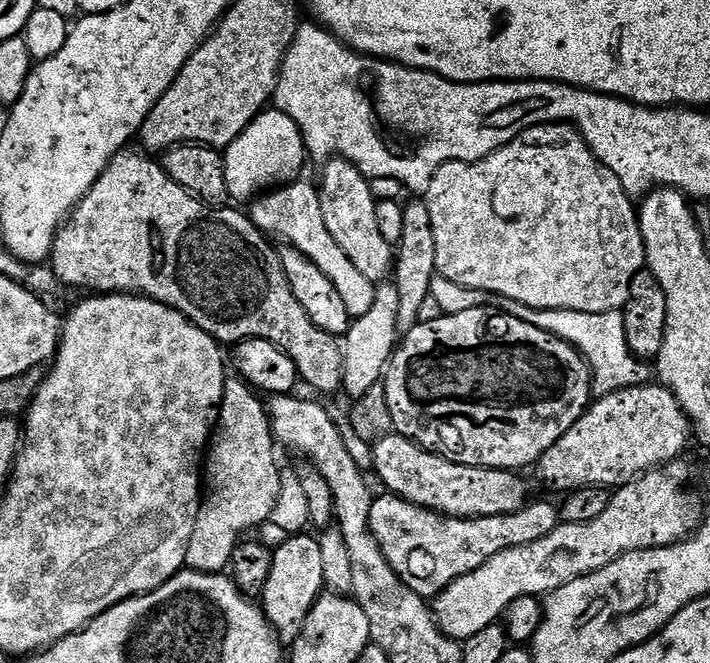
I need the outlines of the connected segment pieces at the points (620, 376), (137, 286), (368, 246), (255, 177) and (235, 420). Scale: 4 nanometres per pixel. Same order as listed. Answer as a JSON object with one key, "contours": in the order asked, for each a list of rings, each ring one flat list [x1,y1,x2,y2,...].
{"contours":[[[539,310,535,313,534,323,538,330,546,330,572,345,588,361,593,397,608,396,623,388,638,388,649,383,649,365,633,356,626,342,623,311,586,314,578,310]],[[121,150,112,157,106,166,104,173,94,182,94,186,84,195,76,207,72,209,66,222,56,230,52,242,52,254,50,257,50,269,61,285,69,284,72,288,92,288,96,294,135,294,147,296,149,300,157,300,159,304,165,304,167,308,173,308,180,312,191,324,198,326,206,334,210,334,221,345,239,345,246,339,256,339,256,332,252,332,252,272,284,272,280,261,279,251,267,244,265,233,261,232,247,215,235,212,229,206,213,206,197,200,191,196,182,186,178,186,164,173,163,167,144,156,139,156,133,150]],[[332,158,325,164,328,165,324,168,324,177,318,180,318,191,326,230,330,230,334,242,344,251,346,258,358,266,361,274,366,274,368,280,380,282,387,272,389,275,393,271,394,248,378,231,375,213,378,200,372,195,369,179,349,160]],[[265,110,254,117,250,126,246,126,246,130,234,138,231,146,223,149,222,155,228,195,233,201,245,202,277,186,293,183,306,161,304,139,298,126,285,112,279,110]],[[225,379,220,418,202,464,206,491,194,522,194,534,190,534,190,546,186,546,184,562,193,572,223,573,229,567,232,551,241,543,243,532,271,518,282,479,272,453,274,437,266,406,259,398,243,379]]]}

